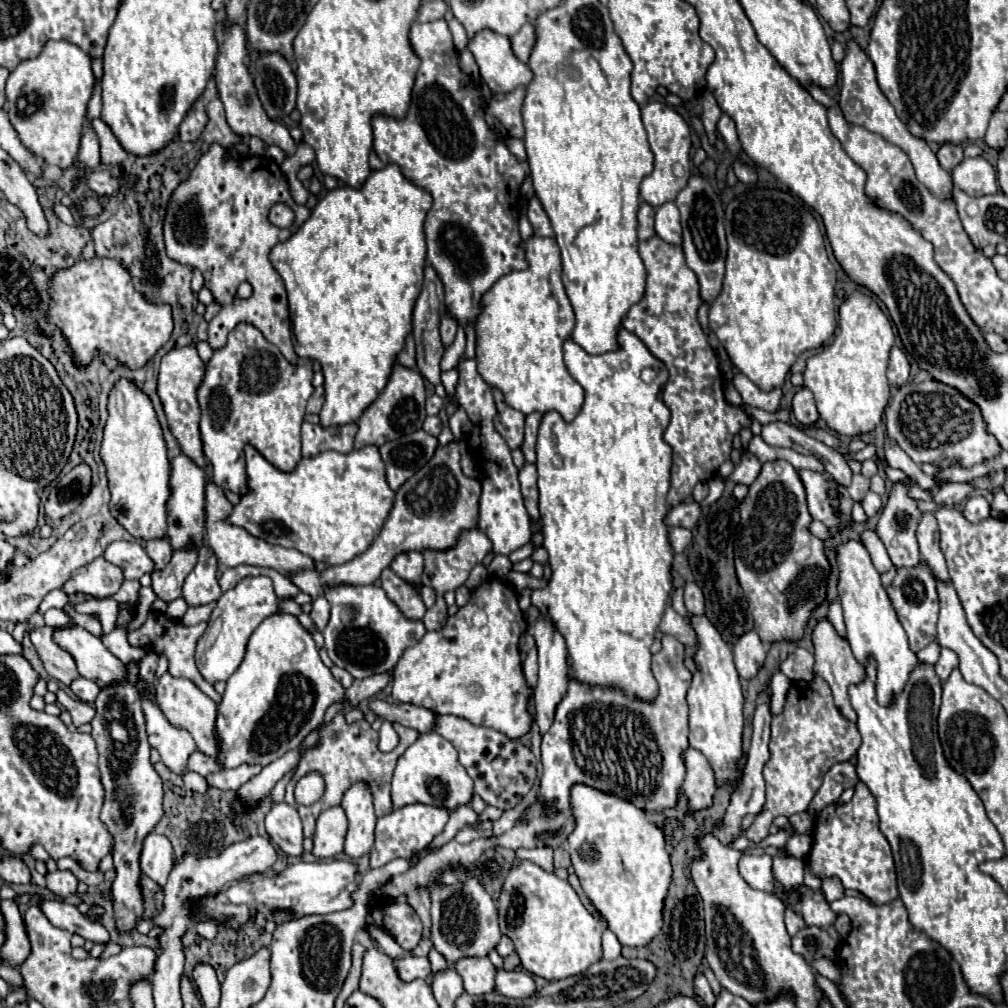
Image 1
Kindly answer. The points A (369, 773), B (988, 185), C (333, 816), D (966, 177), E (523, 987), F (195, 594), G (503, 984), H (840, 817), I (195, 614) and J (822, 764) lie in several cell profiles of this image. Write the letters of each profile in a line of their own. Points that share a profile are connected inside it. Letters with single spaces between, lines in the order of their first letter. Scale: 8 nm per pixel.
A
B D
C
E G
F
H
I
J

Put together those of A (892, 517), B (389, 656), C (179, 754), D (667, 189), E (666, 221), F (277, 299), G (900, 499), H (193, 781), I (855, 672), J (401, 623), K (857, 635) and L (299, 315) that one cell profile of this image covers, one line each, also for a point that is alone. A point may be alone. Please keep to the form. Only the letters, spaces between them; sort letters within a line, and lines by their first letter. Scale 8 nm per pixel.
A G
B J
C
D
E
F
H
I
K
L

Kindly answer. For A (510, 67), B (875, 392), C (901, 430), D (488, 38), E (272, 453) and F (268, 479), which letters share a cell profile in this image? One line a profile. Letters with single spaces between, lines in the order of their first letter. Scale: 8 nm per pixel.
A D
B
C
E
F

